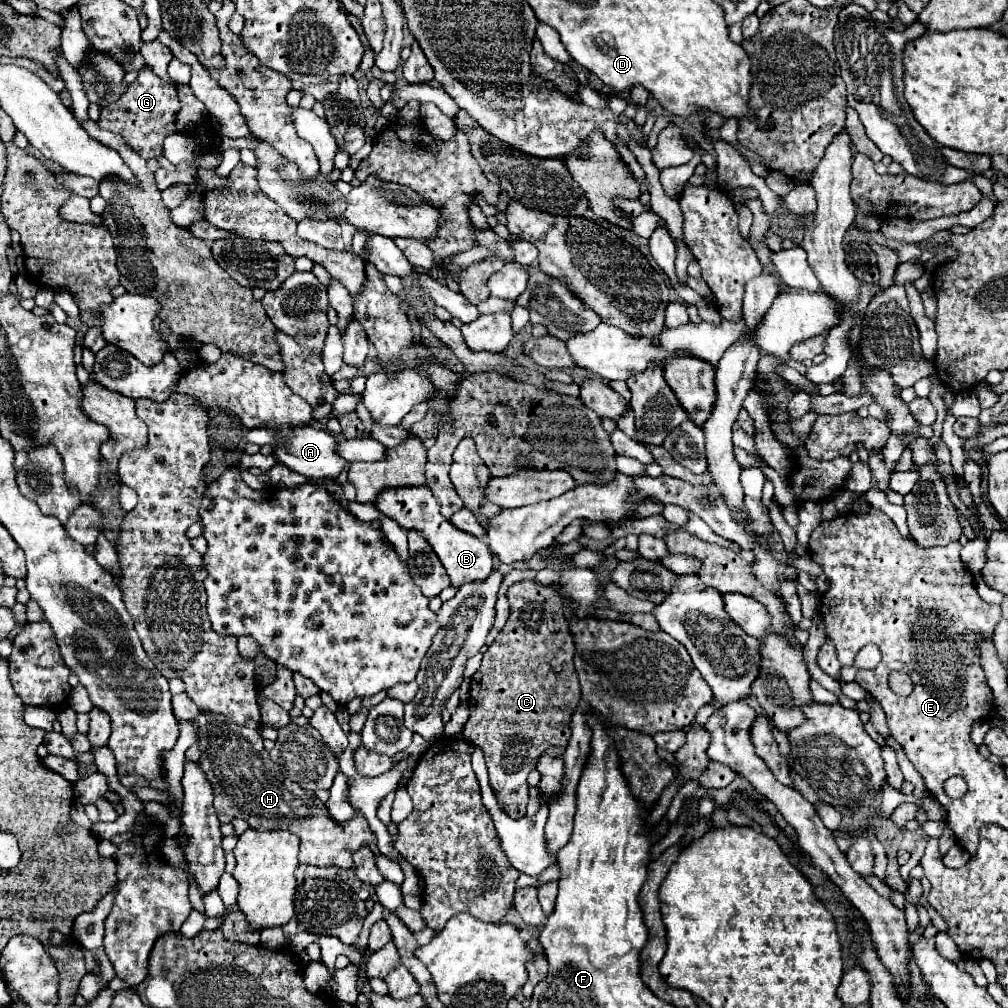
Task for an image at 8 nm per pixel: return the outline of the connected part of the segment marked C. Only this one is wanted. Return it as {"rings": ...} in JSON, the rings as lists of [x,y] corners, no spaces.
{"rings":[[[530,578],[530,580],[520,580],[516,584],[510,586],[508,590],[508,602],[510,602],[510,616],[508,616],[508,622],[504,626],[504,630],[498,634],[498,638],[494,640],[492,646],[488,646],[488,652],[482,656],[482,664],[478,668],[478,672],[472,676],[472,682],[470,682],[470,718],[464,726],[464,740],[468,740],[472,746],[480,748],[484,758],[486,758],[486,768],[488,768],[488,778],[490,778],[490,786],[498,798],[498,804],[502,806],[502,810],[510,816],[510,818],[522,818],[526,816],[526,804],[528,804],[528,772],[532,768],[536,768],[536,762],[540,758],[540,754],[546,750],[546,748],[552,748],[552,746],[566,746],[568,740],[570,740],[570,718],[576,710],[576,706],[580,704],[580,684],[578,684],[578,676],[576,676],[576,670],[574,670],[574,662],[572,662],[572,656],[574,656],[574,640],[568,632],[568,622],[564,618],[564,612],[562,612],[562,598],[558,594],[558,590],[552,586],[552,584],[540,584],[538,580]]]}

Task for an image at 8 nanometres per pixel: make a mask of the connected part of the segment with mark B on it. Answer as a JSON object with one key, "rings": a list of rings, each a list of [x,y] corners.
{"rings":[[[406,486],[400,490],[384,490],[384,494],[376,498],[374,506],[380,514],[398,522],[402,528],[416,530],[424,536],[424,540],[432,546],[442,566],[446,568],[454,588],[460,588],[466,582],[484,580],[492,572],[494,558],[490,554],[490,548],[472,534],[464,534],[462,530],[452,526],[452,522],[440,514],[440,504],[436,502],[434,494],[428,490],[428,486]]]}

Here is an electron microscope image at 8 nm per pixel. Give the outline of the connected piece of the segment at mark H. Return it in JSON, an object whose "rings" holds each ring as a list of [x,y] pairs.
{"rings":[[[194,718],[196,724],[196,738],[200,744],[200,768],[204,770],[208,782],[212,782],[214,790],[214,810],[218,818],[224,818],[226,822],[232,822],[234,818],[242,818],[248,822],[254,830],[288,830],[300,838],[300,864],[304,866],[338,866],[344,870],[352,868],[352,854],[354,850],[368,846],[368,842],[374,838],[374,834],[368,828],[368,822],[354,814],[354,818],[346,824],[336,824],[330,816],[326,806],[314,796],[314,792],[308,792],[296,782],[284,778],[282,772],[272,774],[272,760],[268,752],[262,746],[262,738],[258,730],[250,730],[244,726],[236,726],[236,722],[228,722],[228,718]]]}

